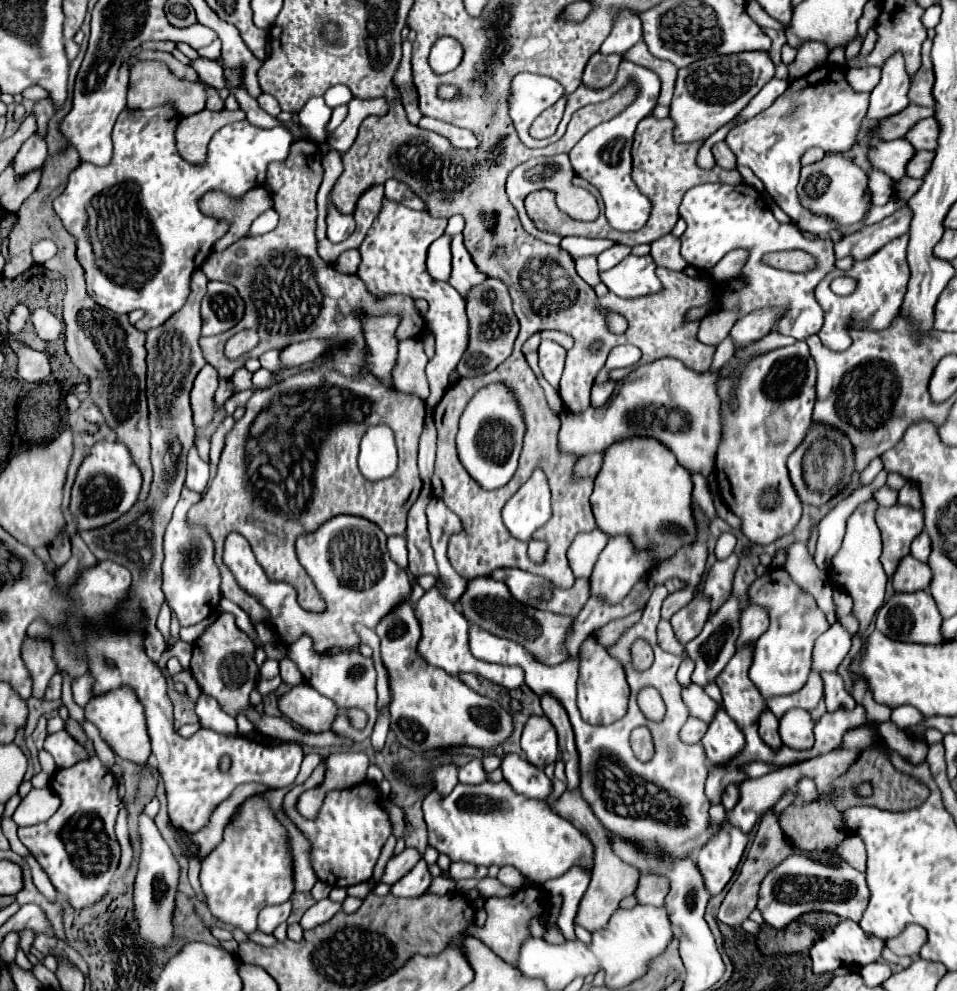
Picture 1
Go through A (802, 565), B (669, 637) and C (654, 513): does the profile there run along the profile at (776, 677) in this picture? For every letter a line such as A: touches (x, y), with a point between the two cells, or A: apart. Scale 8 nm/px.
A: touches (804, 591)
B: apart
C: apart

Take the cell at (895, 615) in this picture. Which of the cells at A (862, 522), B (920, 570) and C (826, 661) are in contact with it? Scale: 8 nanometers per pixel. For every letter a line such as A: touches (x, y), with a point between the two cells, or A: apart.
A: touches (878, 608)
B: touches (911, 591)
C: apart

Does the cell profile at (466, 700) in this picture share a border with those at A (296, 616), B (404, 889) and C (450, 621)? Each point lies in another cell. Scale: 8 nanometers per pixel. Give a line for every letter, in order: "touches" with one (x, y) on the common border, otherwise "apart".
A: touches (389, 611)
B: apart
C: touches (417, 651)

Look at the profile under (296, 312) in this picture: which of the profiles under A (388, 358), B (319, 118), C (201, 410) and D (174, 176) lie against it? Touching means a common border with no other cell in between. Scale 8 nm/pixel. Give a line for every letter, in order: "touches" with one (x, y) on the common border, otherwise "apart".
A: touches (362, 328)
B: touches (313, 142)
C: touches (212, 365)
D: touches (278, 161)

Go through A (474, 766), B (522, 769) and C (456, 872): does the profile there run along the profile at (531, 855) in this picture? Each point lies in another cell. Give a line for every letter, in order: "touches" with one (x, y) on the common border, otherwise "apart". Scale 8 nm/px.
A: touches (472, 784)
B: touches (520, 793)
C: touches (471, 863)

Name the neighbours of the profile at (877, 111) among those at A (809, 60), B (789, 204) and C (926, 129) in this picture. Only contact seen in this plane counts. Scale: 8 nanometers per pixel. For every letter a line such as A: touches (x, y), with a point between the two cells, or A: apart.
A: apart
B: touches (867, 105)
C: apart

